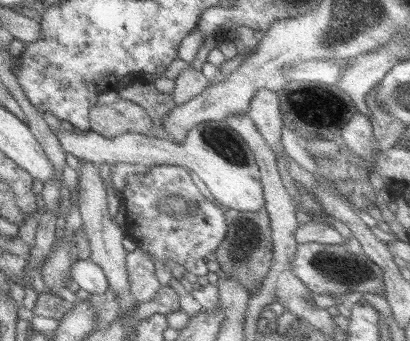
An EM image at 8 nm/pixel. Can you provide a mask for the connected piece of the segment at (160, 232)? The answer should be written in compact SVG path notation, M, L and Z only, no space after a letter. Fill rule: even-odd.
M178 165L152 166L137 177L130 174L125 179L122 204L126 207L126 223L122 229L127 238L137 242L136 249L128 252L125 269L129 280L129 293L140 303L151 301L160 290L155 276L155 260L167 260L182 265L192 279L206 276L209 271L204 262L225 239L227 224L220 207L207 200L191 178L192 173ZM148 251L153 259L145 253Z

